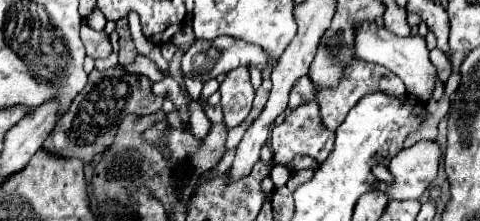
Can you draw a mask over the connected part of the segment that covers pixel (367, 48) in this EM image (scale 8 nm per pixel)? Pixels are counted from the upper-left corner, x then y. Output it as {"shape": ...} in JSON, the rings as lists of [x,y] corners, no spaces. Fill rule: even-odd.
{"shape":[[[365,23],[357,29],[355,49],[357,49],[359,59],[377,63],[377,65],[385,65],[389,71],[399,75],[407,87],[407,93],[417,95],[423,101],[429,101],[433,97],[433,91],[437,85],[437,69],[429,59],[429,49],[427,49],[425,37],[421,37],[421,35],[397,37],[397,35],[389,33],[385,27],[375,27],[375,23]]]}

